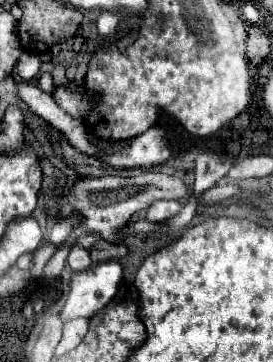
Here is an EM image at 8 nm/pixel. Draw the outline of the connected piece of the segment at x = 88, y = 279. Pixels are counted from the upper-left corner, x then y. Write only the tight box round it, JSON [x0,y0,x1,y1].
[61,261,123,321]

